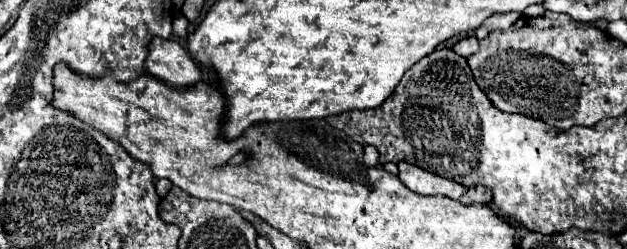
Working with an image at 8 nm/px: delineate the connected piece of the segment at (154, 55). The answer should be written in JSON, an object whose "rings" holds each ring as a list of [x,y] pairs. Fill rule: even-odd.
{"rings":[[[162,37],[150,39],[146,71],[174,87],[188,87],[202,79],[200,67],[192,61],[186,49],[178,41]]]}

